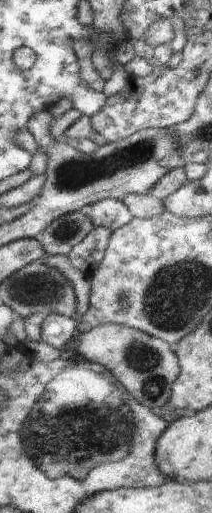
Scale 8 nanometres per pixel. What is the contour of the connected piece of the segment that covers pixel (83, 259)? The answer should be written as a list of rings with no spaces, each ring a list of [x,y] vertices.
[[[95,226],[68,253],[69,262],[86,275],[92,276],[102,261],[113,230]]]

